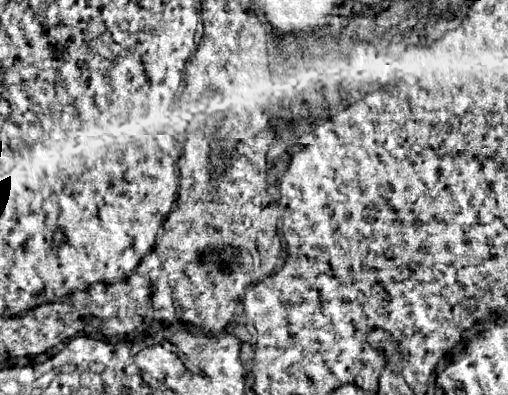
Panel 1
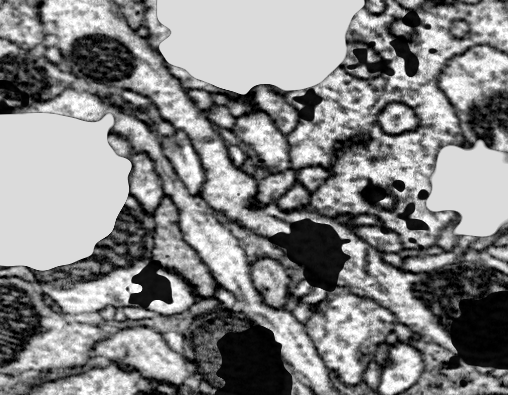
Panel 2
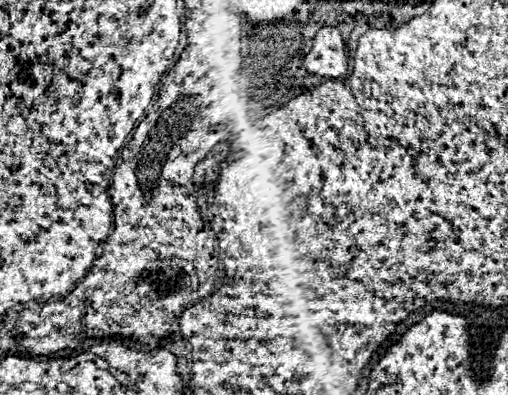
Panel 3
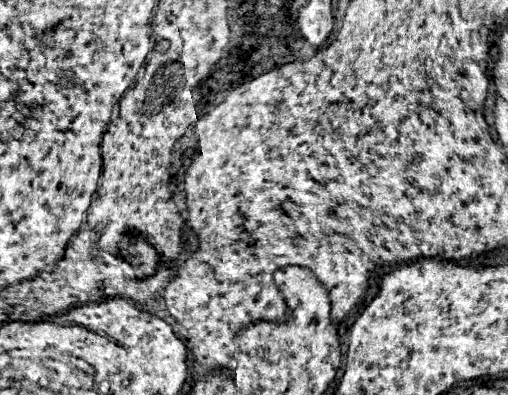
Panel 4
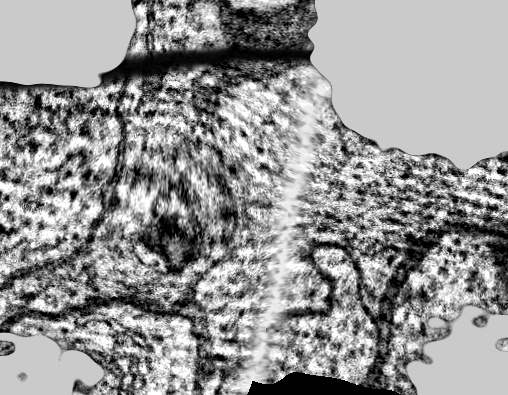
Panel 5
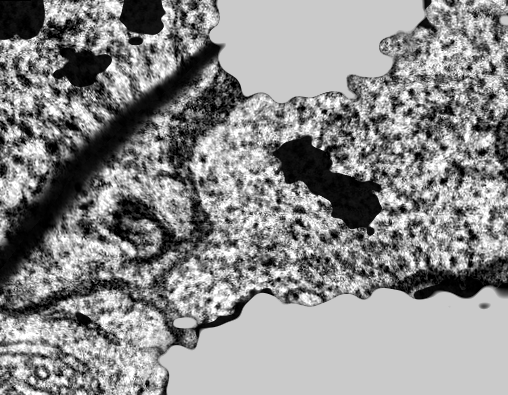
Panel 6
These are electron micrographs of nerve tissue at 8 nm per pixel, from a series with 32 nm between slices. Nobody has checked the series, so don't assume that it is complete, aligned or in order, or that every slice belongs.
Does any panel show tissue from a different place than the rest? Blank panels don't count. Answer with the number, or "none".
2

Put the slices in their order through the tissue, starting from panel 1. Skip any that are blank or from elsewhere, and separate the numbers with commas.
1, 3, 5, 6, 4

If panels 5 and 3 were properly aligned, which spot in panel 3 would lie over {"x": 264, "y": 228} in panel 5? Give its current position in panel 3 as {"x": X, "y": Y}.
{"x": 251, "y": 291}

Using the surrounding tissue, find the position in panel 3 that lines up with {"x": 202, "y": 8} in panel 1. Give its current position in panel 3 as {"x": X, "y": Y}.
{"x": 185, "y": 19}

